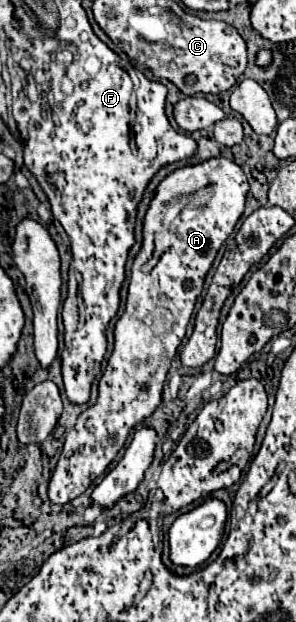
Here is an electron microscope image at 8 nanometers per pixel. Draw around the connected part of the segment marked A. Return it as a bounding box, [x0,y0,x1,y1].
[49,157,249,505]

